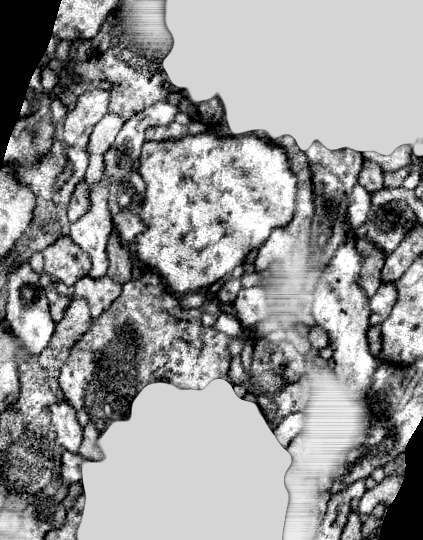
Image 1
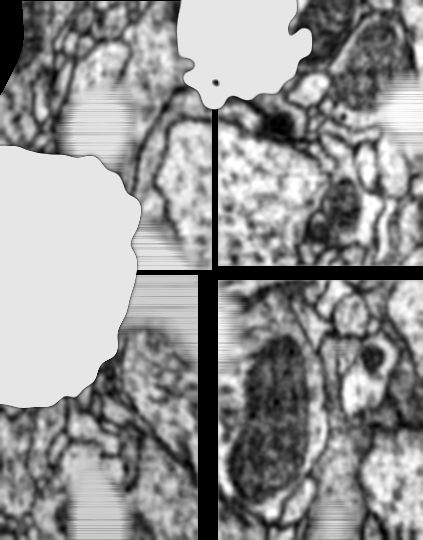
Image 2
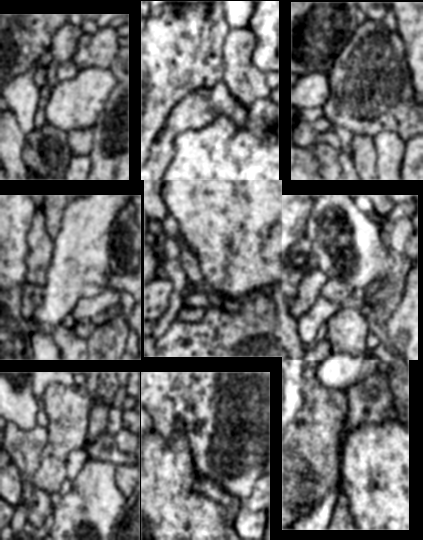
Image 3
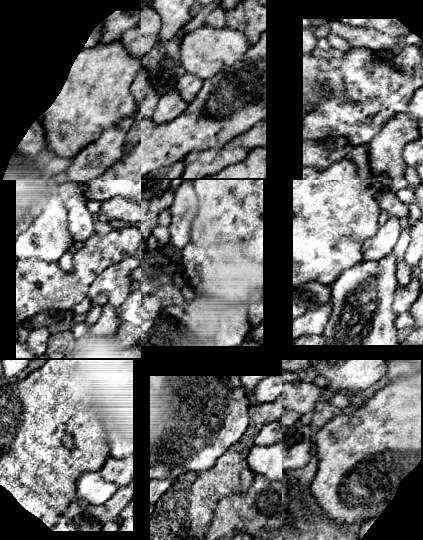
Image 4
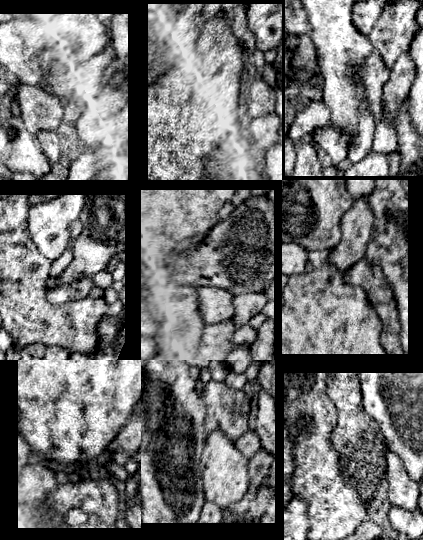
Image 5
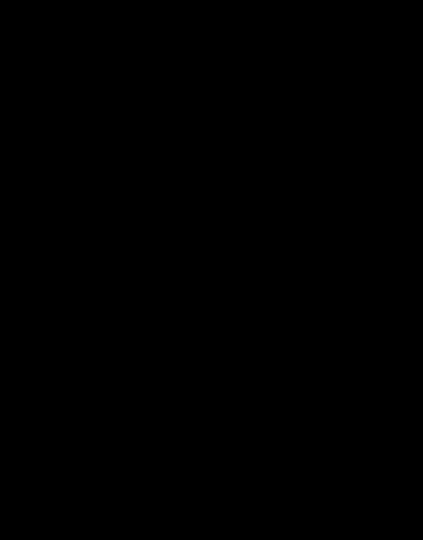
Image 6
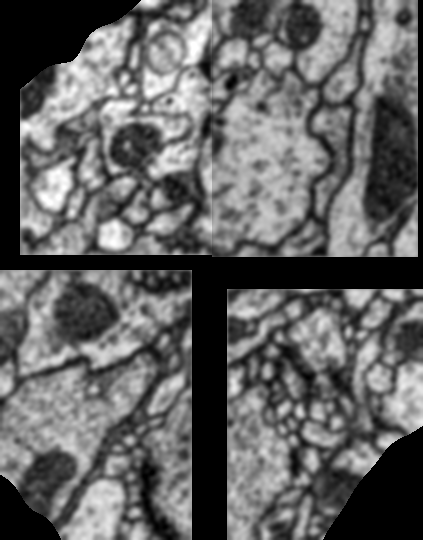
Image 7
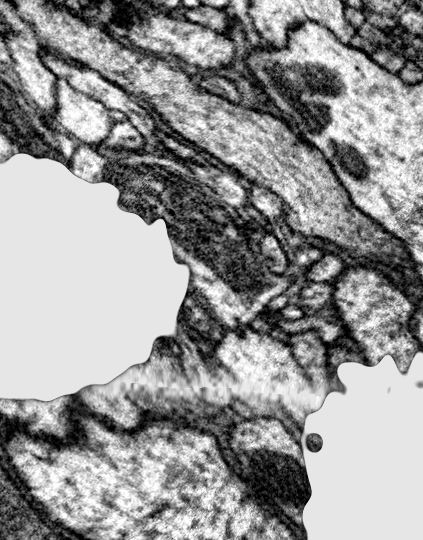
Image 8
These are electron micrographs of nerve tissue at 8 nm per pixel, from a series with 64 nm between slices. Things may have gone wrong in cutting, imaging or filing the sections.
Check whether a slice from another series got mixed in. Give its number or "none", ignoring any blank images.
8

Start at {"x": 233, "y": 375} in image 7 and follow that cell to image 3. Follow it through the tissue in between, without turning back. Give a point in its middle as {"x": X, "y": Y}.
{"x": 151, "y": 301}

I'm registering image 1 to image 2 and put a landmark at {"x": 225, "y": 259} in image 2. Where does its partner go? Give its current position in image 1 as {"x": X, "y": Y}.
{"x": 204, "y": 271}

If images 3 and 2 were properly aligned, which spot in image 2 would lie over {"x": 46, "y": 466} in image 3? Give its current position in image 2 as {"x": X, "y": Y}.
{"x": 31, "y": 454}

